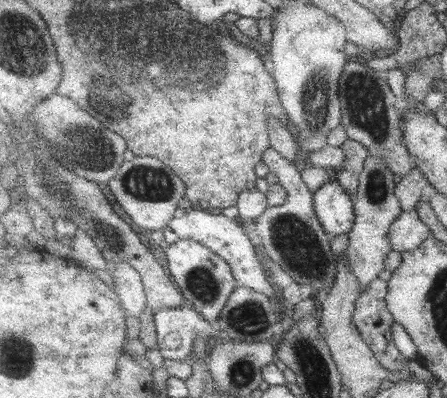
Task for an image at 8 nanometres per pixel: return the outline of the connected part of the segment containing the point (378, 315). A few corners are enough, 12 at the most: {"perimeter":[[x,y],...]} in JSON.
{"perimeter":[[371,281],[356,301],[353,324],[391,372],[410,361],[397,347],[388,281]]}

